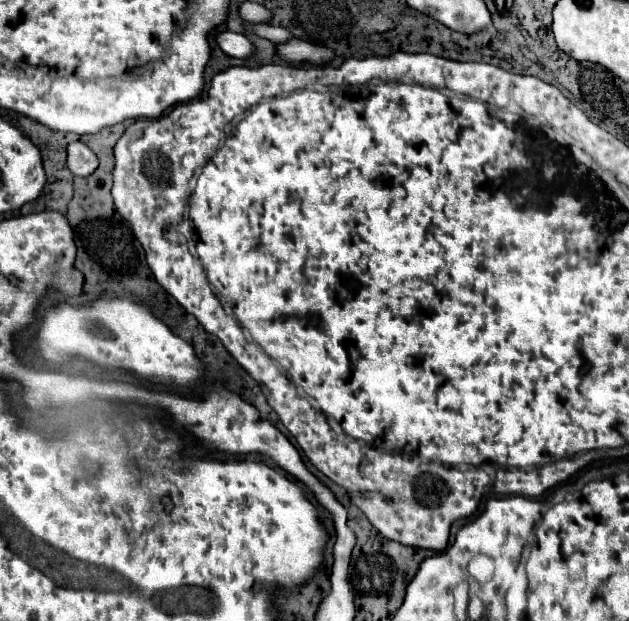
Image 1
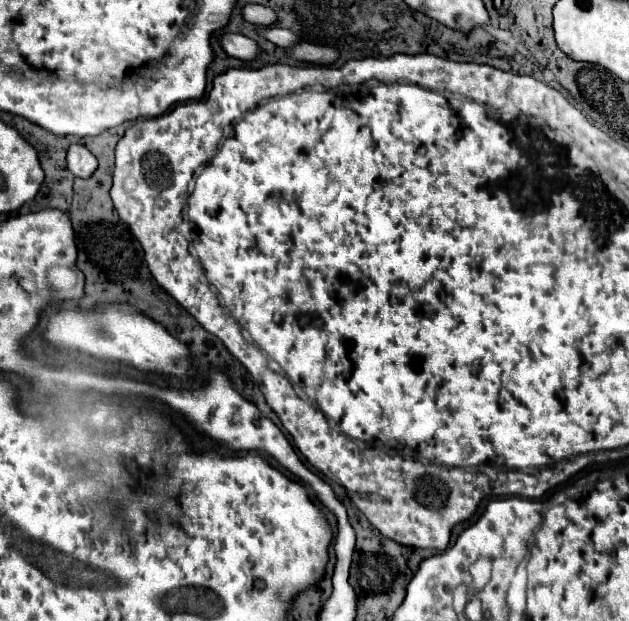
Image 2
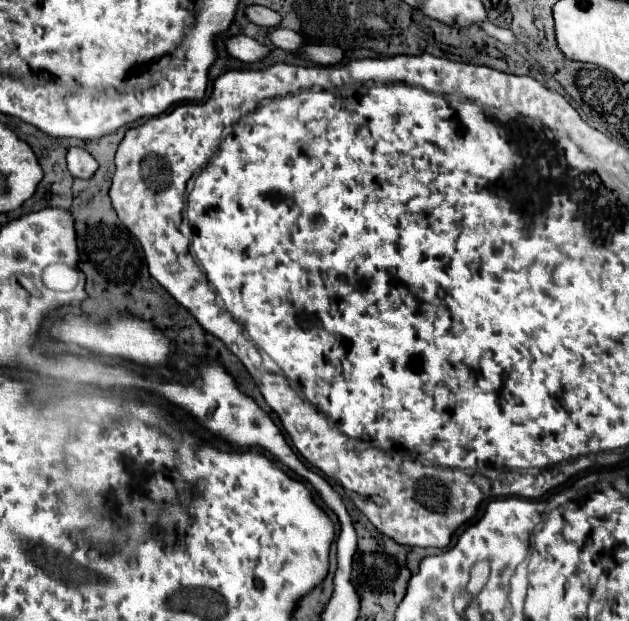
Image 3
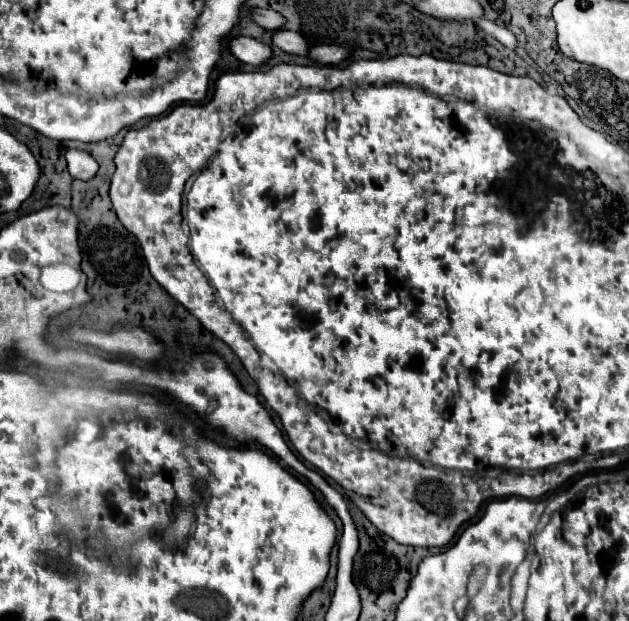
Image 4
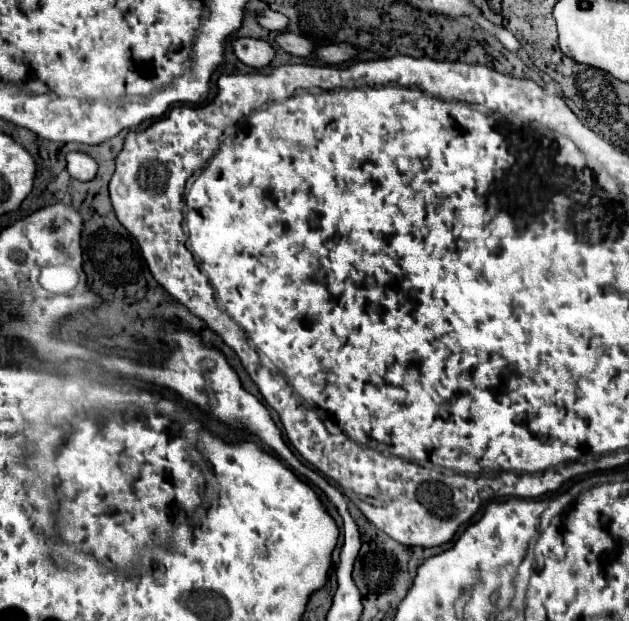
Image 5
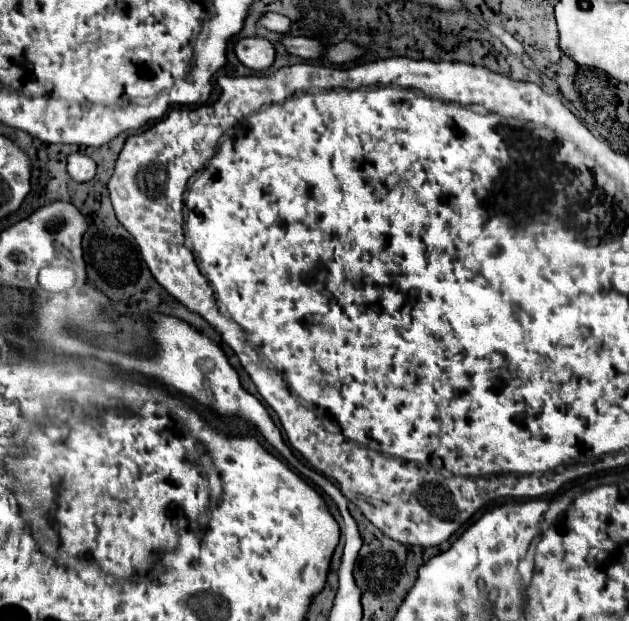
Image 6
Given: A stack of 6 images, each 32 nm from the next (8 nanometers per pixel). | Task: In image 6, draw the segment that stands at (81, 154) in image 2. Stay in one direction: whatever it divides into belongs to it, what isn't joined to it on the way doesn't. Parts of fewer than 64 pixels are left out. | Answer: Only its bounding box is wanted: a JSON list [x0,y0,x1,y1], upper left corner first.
[68,152,96,182]

